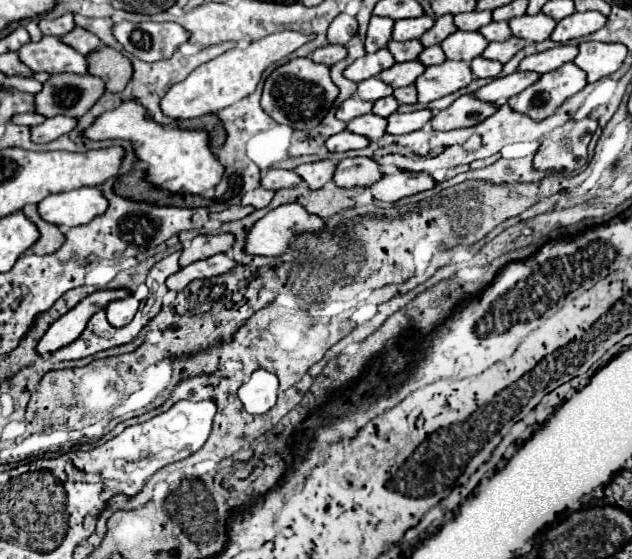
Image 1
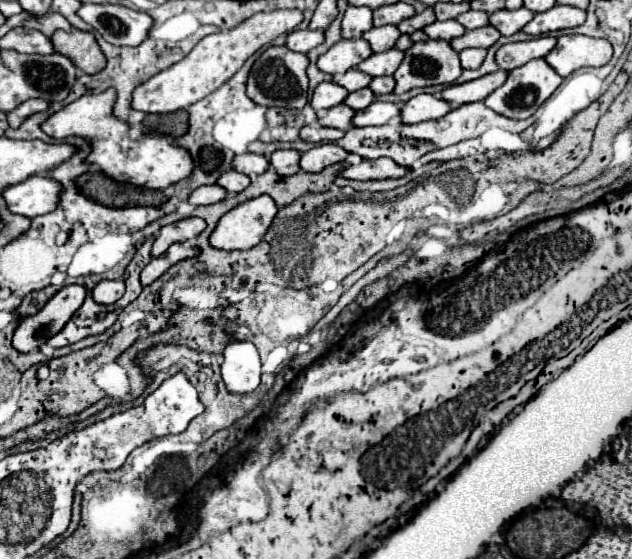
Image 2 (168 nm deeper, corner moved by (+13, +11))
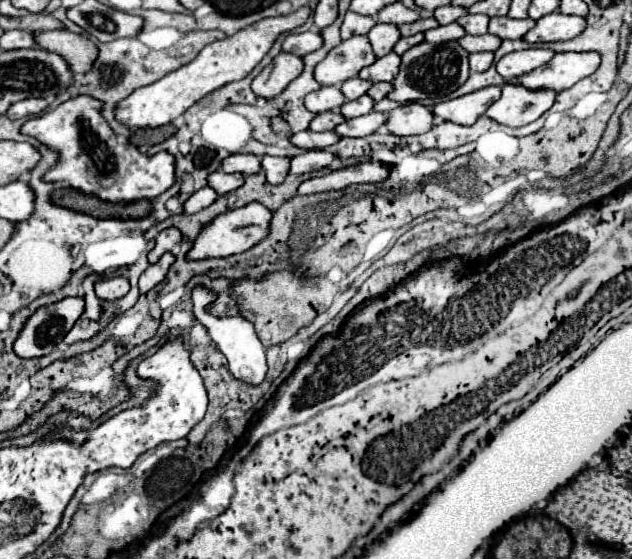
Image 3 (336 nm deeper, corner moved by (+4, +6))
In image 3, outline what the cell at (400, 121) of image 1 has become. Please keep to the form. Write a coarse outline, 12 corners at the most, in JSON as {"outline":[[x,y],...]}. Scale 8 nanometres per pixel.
{"outline":[[387,114],[351,118],[339,124],[339,136],[359,138],[377,132],[387,124]]}

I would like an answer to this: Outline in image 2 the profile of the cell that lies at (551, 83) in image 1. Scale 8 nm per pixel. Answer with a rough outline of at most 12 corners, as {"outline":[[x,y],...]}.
{"outline":[[534,59],[508,73],[484,103],[528,119],[562,77]]}

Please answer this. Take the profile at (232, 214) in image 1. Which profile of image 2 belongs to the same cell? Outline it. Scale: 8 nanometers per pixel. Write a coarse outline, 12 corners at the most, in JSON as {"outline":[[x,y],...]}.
{"outline":[[202,185],[188,197],[190,205],[212,205],[226,191],[220,185]]}

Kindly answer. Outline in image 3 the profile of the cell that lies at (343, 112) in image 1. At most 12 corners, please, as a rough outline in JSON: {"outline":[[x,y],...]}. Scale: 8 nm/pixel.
{"outline":[[337,86],[305,96],[313,114],[339,110],[345,96]]}

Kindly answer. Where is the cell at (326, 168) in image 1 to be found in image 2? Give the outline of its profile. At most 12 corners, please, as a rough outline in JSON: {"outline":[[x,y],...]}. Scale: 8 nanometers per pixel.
{"outline":[[274,151],[268,161],[278,175],[298,171],[298,151]]}

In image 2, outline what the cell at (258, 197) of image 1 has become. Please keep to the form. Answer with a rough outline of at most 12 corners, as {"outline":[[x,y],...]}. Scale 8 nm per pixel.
{"outline":[[230,169],[216,183],[228,193],[238,193],[250,185],[244,173]]}

